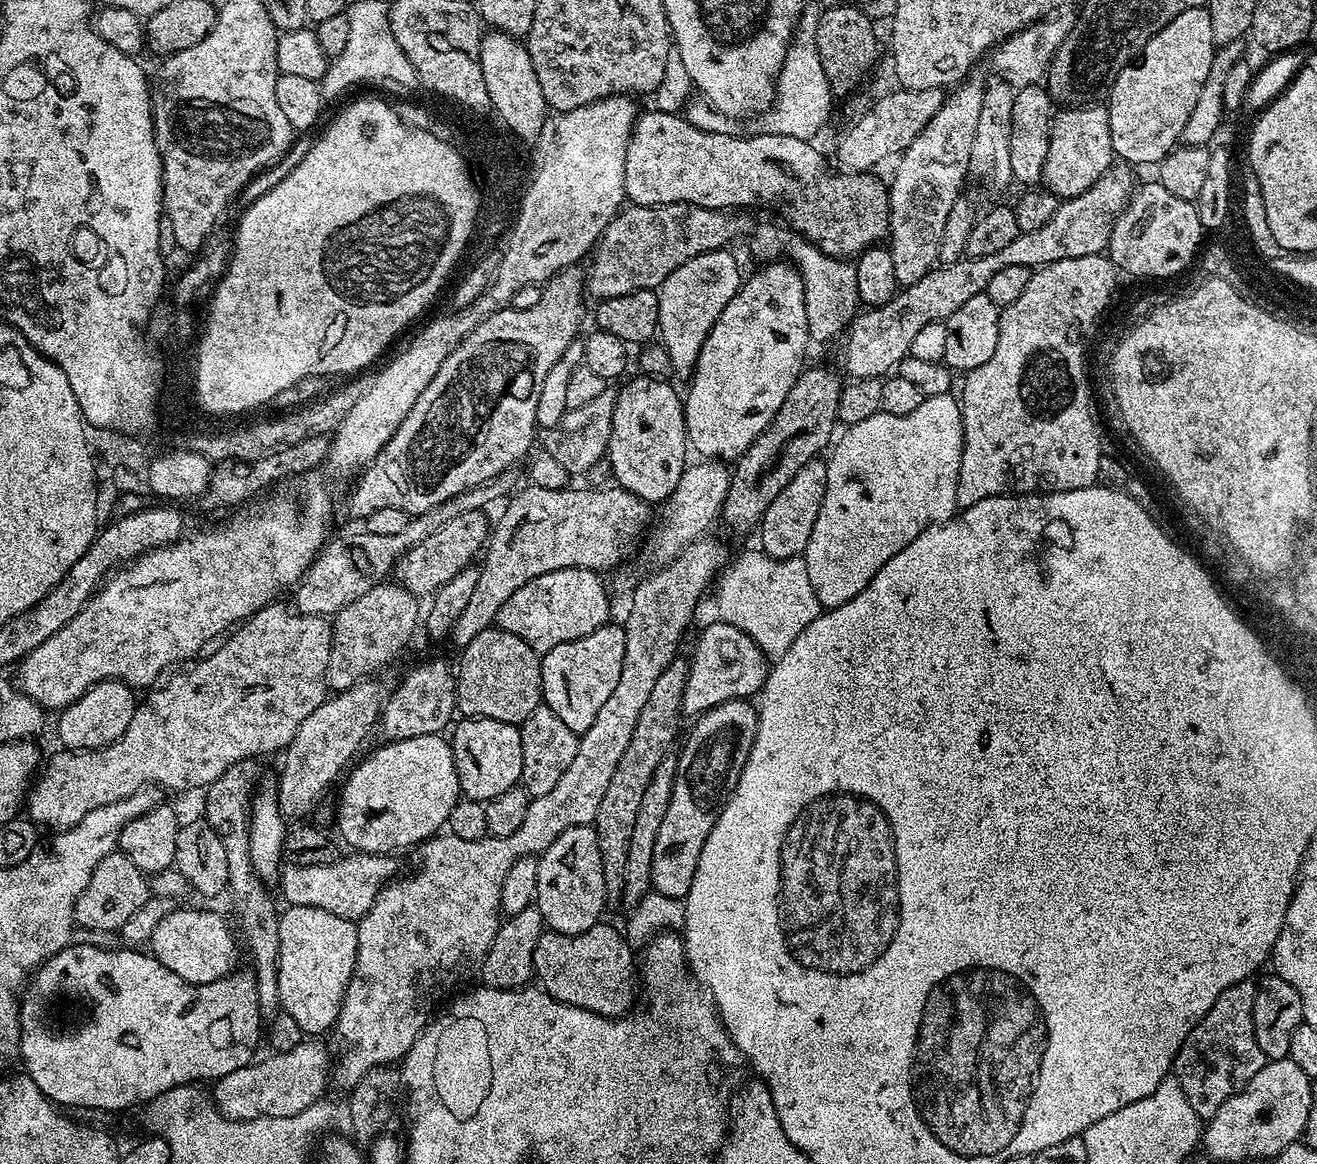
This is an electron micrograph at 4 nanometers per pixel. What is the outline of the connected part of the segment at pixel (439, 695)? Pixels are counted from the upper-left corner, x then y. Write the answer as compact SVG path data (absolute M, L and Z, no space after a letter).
M424 660L417 668L409 670L408 677L393 692L387 693L384 707L380 709L378 728L388 735L389 741L435 736L443 733L443 728L447 729L453 723L452 716L456 715L456 682L453 669L448 669L444 660Z

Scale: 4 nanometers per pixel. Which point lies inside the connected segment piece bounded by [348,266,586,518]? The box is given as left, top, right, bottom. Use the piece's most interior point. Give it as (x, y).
(467, 426)

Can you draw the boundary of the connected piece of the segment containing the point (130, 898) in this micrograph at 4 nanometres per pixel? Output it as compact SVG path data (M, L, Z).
M119 850L111 852L94 870L86 890L76 903L76 924L89 928L92 932L112 932L119 930L124 922L150 897L150 880L130 862Z

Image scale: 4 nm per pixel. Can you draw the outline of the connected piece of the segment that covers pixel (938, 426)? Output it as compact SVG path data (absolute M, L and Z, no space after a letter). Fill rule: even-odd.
M925 396L918 408L905 416L875 412L870 418L851 425L852 436L831 449L836 460L827 461L825 499L802 553L810 586L814 588L821 609L838 608L850 602L870 583L874 574L894 558L894 554L914 542L914 538L921 536L930 525L942 524L955 517L964 431L959 403L948 402L948 396Z

